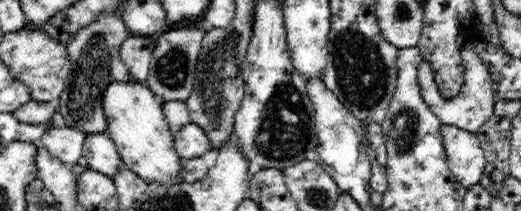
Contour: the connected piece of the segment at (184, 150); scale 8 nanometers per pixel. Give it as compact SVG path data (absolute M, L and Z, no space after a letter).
M194 123L185 124L179 131L173 132L173 140L180 158L200 160L202 154L211 149L206 132Z

